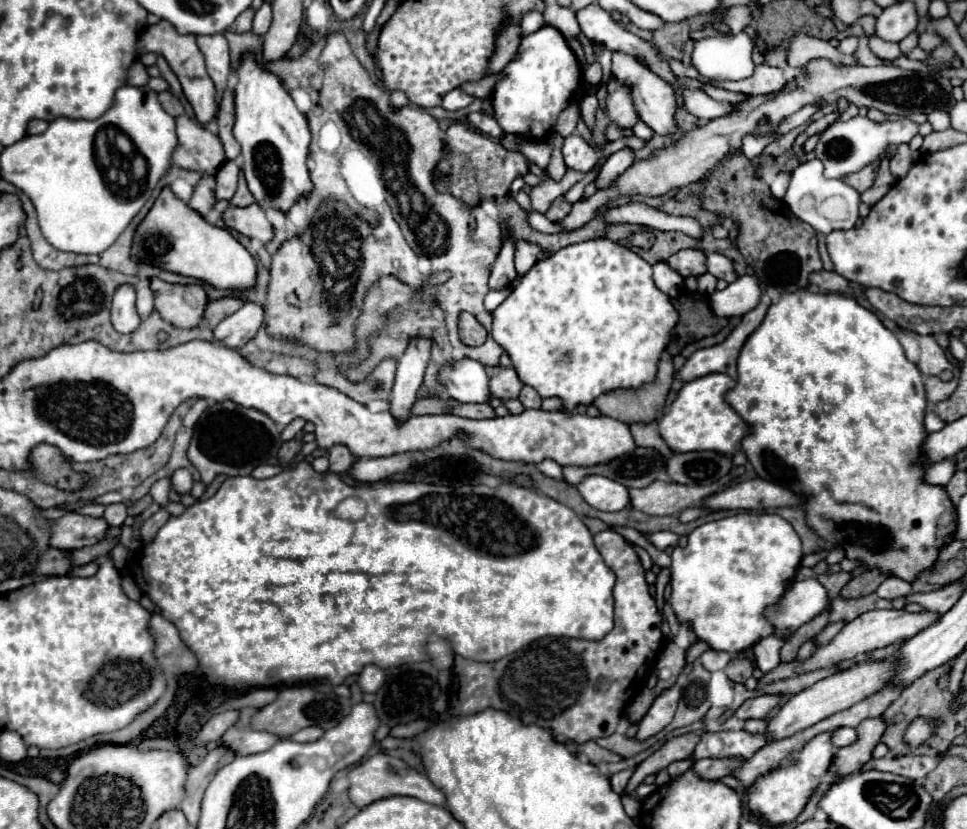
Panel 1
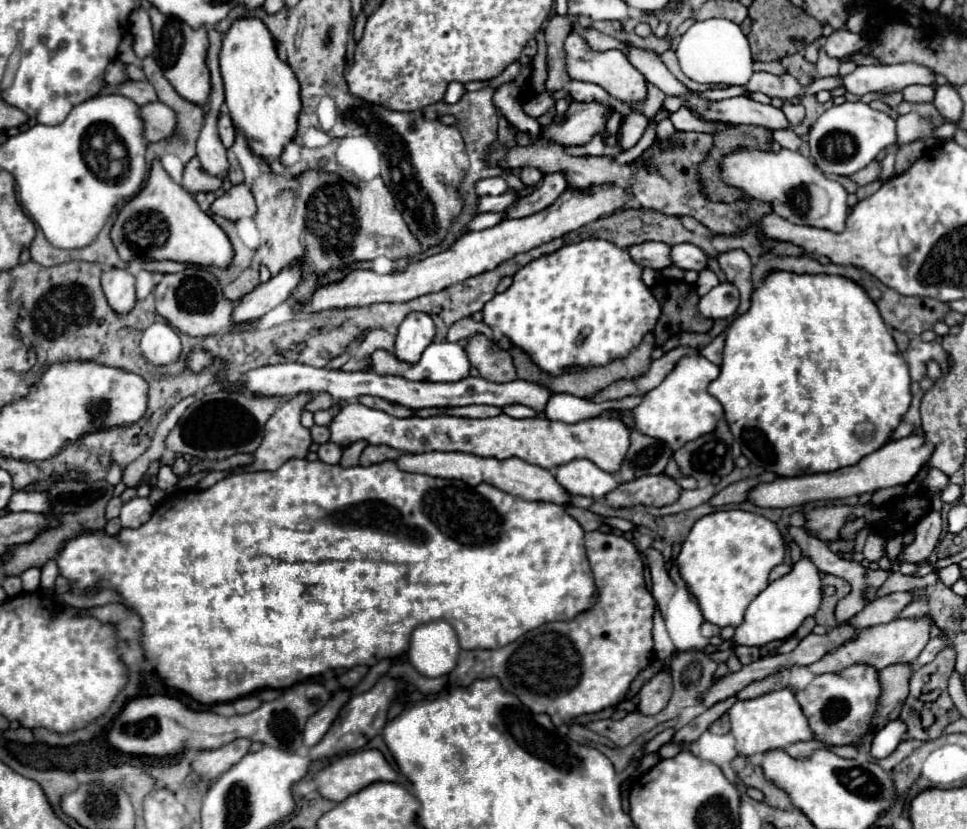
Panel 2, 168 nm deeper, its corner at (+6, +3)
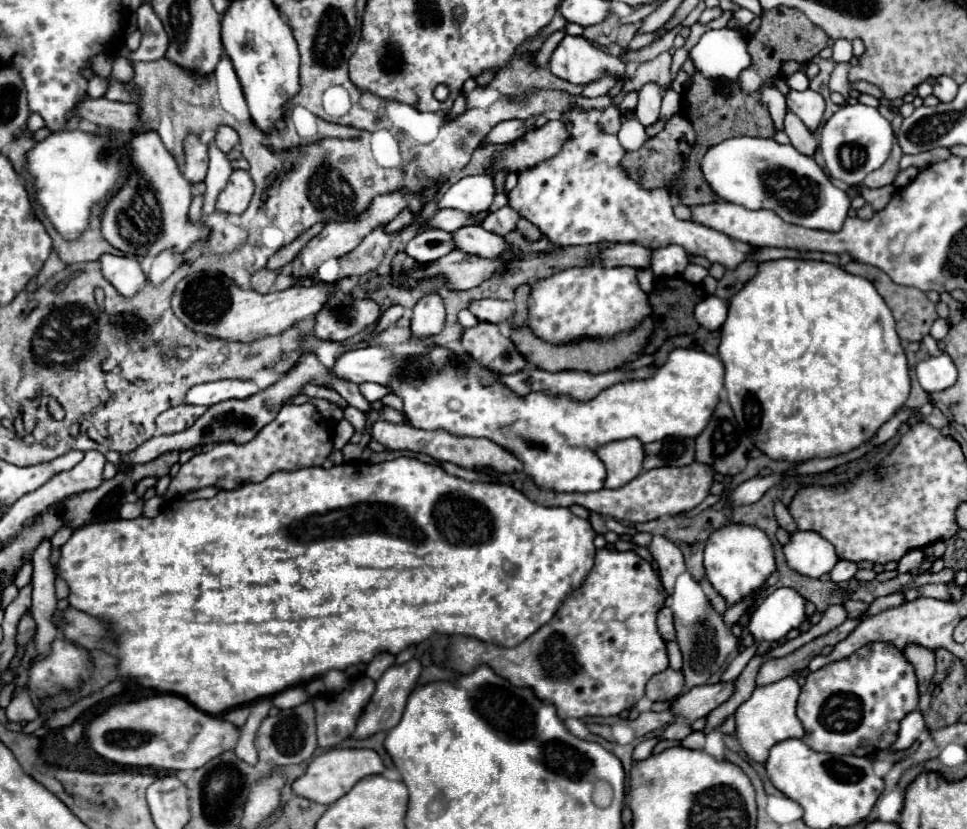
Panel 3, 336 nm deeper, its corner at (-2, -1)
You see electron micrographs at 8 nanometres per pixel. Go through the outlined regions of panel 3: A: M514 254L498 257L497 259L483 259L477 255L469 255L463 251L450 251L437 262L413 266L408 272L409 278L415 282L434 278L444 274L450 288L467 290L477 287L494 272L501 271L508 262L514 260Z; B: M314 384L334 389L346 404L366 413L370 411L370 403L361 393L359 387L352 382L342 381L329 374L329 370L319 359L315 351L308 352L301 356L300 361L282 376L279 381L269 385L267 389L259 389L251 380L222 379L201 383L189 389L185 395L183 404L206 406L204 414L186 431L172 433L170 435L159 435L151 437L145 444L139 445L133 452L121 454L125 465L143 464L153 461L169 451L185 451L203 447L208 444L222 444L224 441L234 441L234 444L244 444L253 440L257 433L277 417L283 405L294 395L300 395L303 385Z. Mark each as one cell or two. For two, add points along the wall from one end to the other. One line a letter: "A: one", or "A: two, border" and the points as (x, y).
A: one
B: two, border (262, 390), (245, 398), (221, 400), (208, 407)

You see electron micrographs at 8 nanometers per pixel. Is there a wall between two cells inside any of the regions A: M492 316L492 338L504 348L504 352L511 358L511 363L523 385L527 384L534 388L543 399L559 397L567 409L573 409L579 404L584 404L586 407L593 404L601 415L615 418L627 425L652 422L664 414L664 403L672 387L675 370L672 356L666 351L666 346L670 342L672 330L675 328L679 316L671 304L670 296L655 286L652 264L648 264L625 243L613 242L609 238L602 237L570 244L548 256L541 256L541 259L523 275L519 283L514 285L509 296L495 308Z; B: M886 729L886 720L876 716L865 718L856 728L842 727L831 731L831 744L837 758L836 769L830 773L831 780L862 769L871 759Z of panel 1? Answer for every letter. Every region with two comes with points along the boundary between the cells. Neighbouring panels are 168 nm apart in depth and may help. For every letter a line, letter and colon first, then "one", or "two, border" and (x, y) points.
A: two, border (665, 351), (659, 355), (655, 374), (650, 380), (630, 387), (610, 388), (592, 403)
B: two, border (856, 728), (854, 740), (835, 750)

